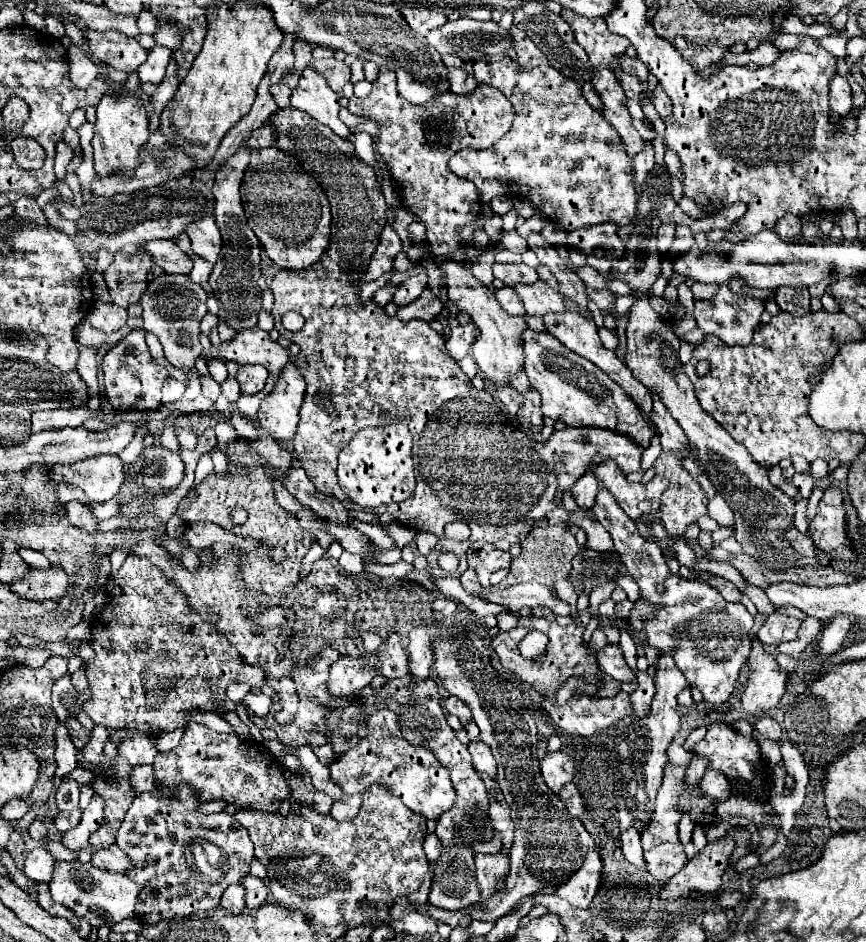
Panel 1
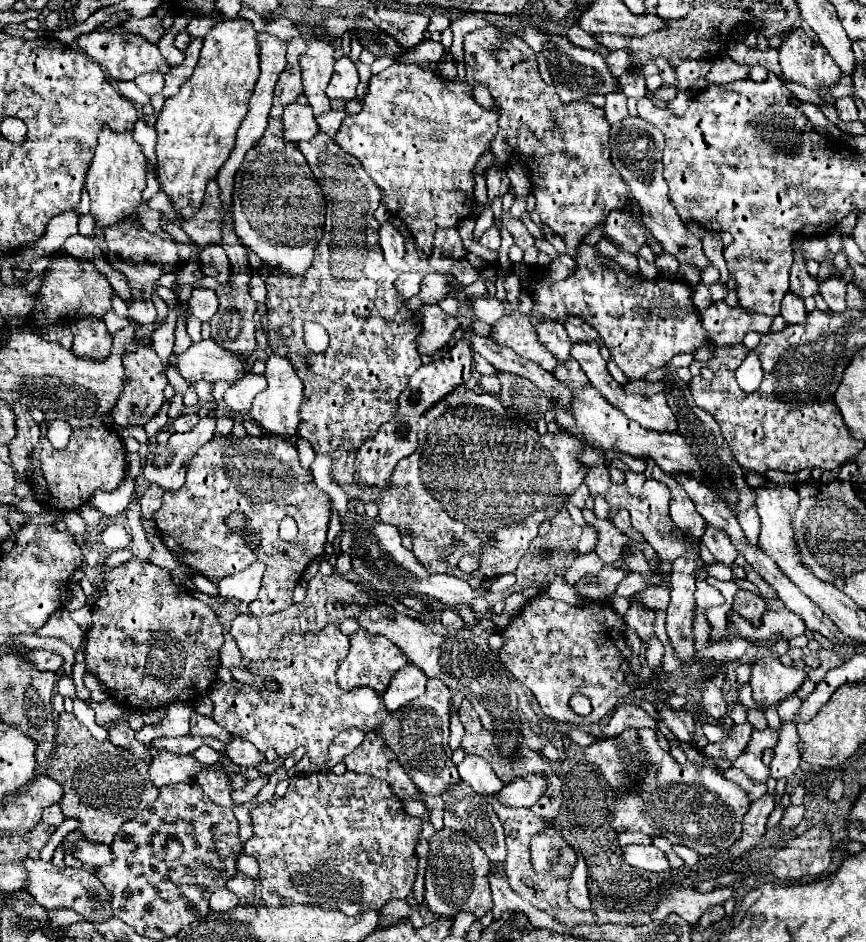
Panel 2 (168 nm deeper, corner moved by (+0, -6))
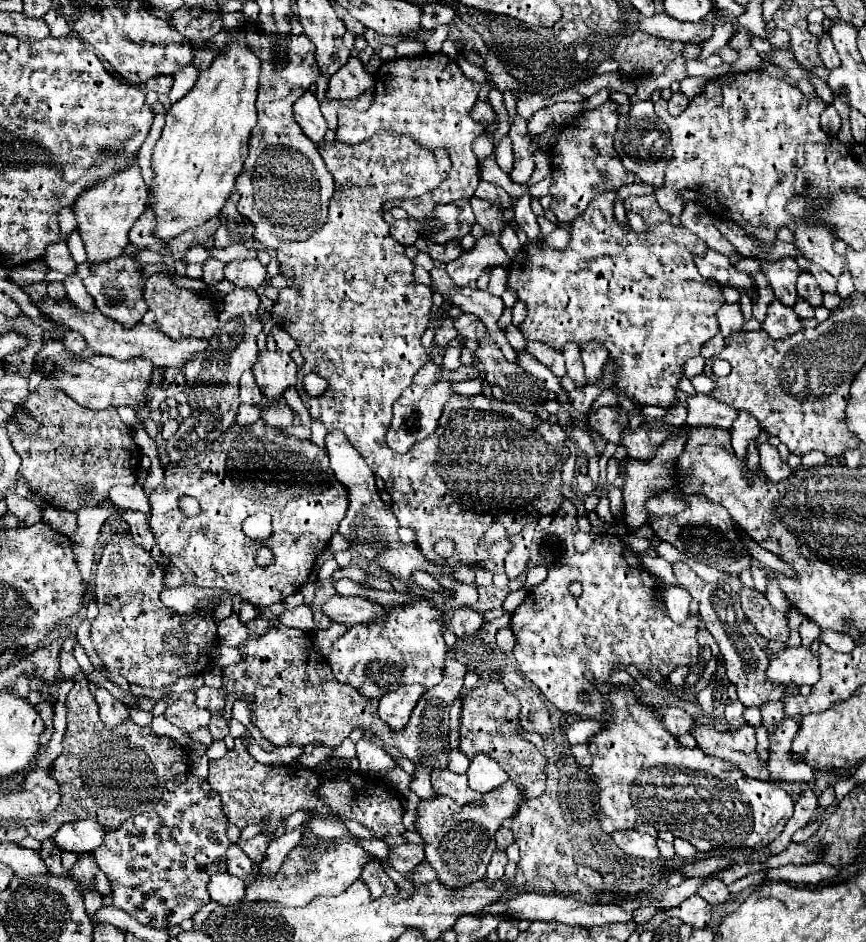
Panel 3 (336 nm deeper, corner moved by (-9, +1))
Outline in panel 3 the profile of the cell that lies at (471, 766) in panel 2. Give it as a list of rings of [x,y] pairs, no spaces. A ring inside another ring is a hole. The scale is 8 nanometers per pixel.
[[[475,755],[475,759],[471,759],[471,765],[467,769],[467,777],[471,789],[479,793],[493,791],[509,779],[503,767],[489,755]]]

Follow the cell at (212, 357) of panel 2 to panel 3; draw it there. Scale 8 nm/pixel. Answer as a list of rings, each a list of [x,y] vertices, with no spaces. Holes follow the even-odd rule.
[[[45,297],[41,301],[39,309],[45,311],[45,313],[49,313],[53,321],[63,323],[69,329],[81,333],[85,337],[85,341],[87,341],[87,347],[93,349],[97,355],[109,355],[109,357],[115,357],[119,361],[129,361],[129,359],[135,359],[135,357],[143,357],[143,359],[153,361],[155,367],[183,369],[185,363],[189,363],[191,359],[195,359],[199,353],[207,351],[207,347],[209,347],[209,341],[205,341],[205,339],[181,339],[181,341],[173,341],[171,337],[163,335],[163,331],[159,331],[159,327],[155,327],[155,325],[137,323],[135,327],[127,329],[121,323],[115,323],[113,319],[107,319],[99,309],[95,309],[91,313],[77,311],[67,299],[53,301],[53,299]]]

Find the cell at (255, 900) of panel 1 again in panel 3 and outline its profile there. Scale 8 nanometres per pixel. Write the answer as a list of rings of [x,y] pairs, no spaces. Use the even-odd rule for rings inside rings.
[[[231,845],[227,851],[227,873],[243,881],[251,881],[253,877],[253,863],[237,845]]]

